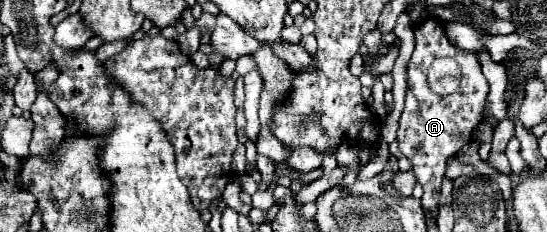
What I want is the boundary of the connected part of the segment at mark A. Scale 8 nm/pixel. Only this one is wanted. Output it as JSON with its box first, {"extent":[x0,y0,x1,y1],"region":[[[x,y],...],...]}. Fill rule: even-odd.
{"extent":[398,17,488,215],"region":[[[428,17],[422,23],[414,27],[414,39],[416,47],[412,53],[412,59],[408,61],[408,77],[406,77],[406,101],[404,111],[400,115],[400,127],[398,127],[398,147],[400,151],[410,159],[414,173],[418,177],[418,183],[424,189],[422,195],[422,207],[430,209],[434,215],[438,213],[438,199],[440,199],[440,187],[446,171],[448,157],[458,155],[458,151],[472,141],[474,129],[482,121],[484,103],[488,95],[488,81],[480,71],[480,63],[476,59],[476,53],[462,51],[454,47],[444,31],[444,23],[438,17]],[[438,57],[450,57],[456,59],[460,65],[462,77],[456,93],[452,95],[436,95],[428,85],[428,69],[434,59]]]}

